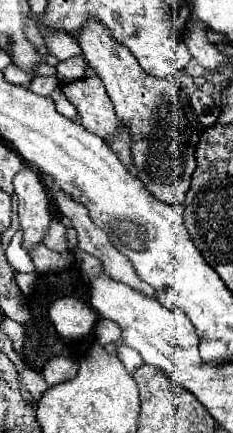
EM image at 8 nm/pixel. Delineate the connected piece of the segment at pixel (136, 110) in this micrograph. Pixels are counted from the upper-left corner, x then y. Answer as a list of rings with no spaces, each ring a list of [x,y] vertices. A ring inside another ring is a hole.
[[[89,22],[85,26],[79,36],[79,44],[91,68],[97,72],[97,76],[101,76],[115,106],[115,114],[131,136],[131,156],[137,176],[157,200],[183,204],[197,166],[193,152],[197,148],[201,130],[205,130],[197,122],[187,92],[177,82],[155,78],[141,70],[131,52],[117,44],[99,22]]]

